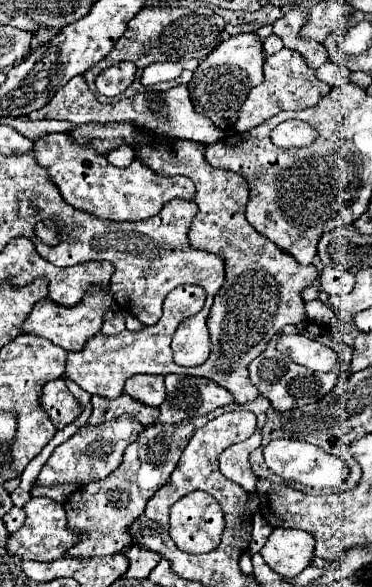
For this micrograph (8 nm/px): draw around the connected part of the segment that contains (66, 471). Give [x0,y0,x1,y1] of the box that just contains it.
[36,415,144,487]

